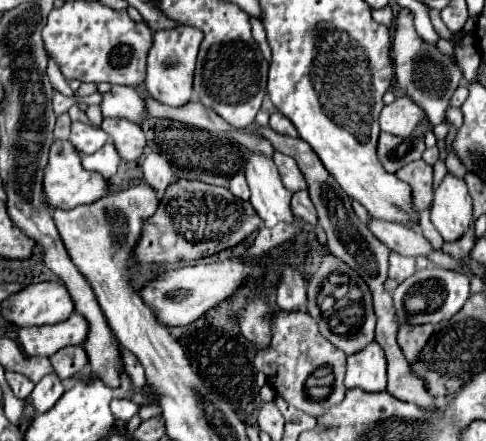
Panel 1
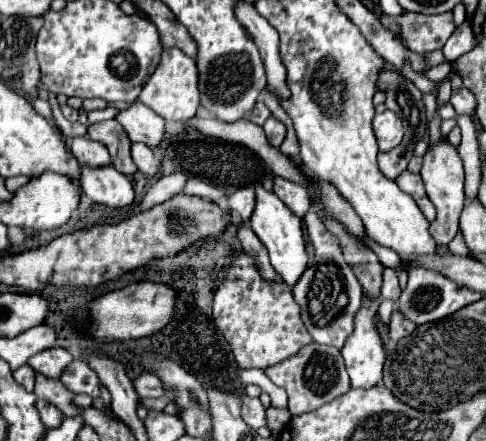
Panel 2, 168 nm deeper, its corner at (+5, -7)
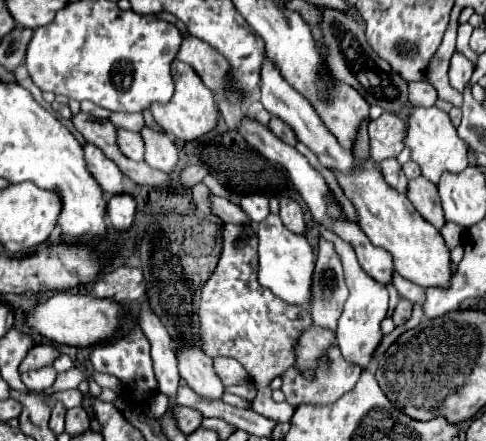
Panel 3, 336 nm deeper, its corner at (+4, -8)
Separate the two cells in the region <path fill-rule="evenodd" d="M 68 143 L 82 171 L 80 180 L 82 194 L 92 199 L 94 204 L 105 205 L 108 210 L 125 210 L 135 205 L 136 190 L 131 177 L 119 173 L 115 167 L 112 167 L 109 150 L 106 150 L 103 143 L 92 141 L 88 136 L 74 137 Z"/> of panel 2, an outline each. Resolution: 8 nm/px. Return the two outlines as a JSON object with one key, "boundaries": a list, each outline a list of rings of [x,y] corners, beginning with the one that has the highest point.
{"boundaries":[[[[88,136],[74,137],[68,143],[80,168],[98,170],[102,167],[112,166],[109,150],[106,150],[103,143],[92,141]]],[[[112,166],[98,170],[81,168],[81,171],[82,194],[92,199],[94,204],[105,205],[108,210],[125,210],[135,205],[136,190],[131,177],[119,173]]]]}

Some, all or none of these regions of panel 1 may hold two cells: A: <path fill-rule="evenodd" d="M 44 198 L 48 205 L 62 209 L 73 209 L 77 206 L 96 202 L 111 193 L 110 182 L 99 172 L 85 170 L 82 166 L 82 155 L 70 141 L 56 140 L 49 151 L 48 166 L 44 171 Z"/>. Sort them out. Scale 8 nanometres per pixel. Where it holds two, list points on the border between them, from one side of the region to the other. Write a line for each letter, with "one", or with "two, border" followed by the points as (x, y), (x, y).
A: one

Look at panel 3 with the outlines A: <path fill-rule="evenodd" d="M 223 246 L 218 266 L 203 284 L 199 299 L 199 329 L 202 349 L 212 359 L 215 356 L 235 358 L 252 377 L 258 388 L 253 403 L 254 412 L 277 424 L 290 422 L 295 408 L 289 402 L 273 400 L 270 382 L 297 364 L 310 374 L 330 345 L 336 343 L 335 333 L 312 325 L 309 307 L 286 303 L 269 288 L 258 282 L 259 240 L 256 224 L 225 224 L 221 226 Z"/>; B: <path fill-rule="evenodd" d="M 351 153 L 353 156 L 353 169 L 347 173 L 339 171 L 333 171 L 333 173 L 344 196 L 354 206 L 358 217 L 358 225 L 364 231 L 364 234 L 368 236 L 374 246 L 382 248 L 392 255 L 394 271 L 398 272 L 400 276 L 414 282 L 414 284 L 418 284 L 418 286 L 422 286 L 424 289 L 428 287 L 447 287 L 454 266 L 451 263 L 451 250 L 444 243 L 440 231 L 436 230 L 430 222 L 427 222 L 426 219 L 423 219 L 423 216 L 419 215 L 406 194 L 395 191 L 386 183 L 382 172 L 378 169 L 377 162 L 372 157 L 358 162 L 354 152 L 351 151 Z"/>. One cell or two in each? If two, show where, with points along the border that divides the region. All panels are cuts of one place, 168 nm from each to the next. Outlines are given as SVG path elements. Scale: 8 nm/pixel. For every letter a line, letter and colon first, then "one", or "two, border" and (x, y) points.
A: two, border (311, 325), (301, 334), (295, 347), (295, 362)
B: one

